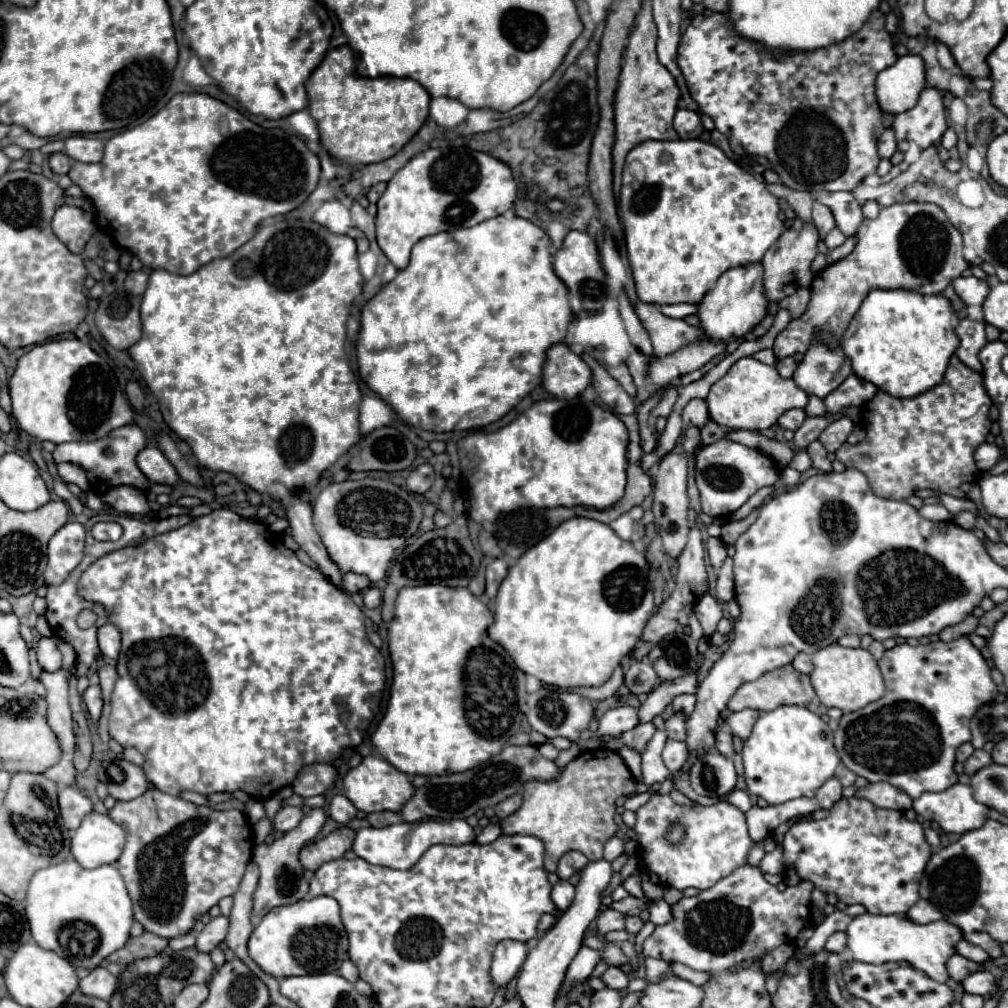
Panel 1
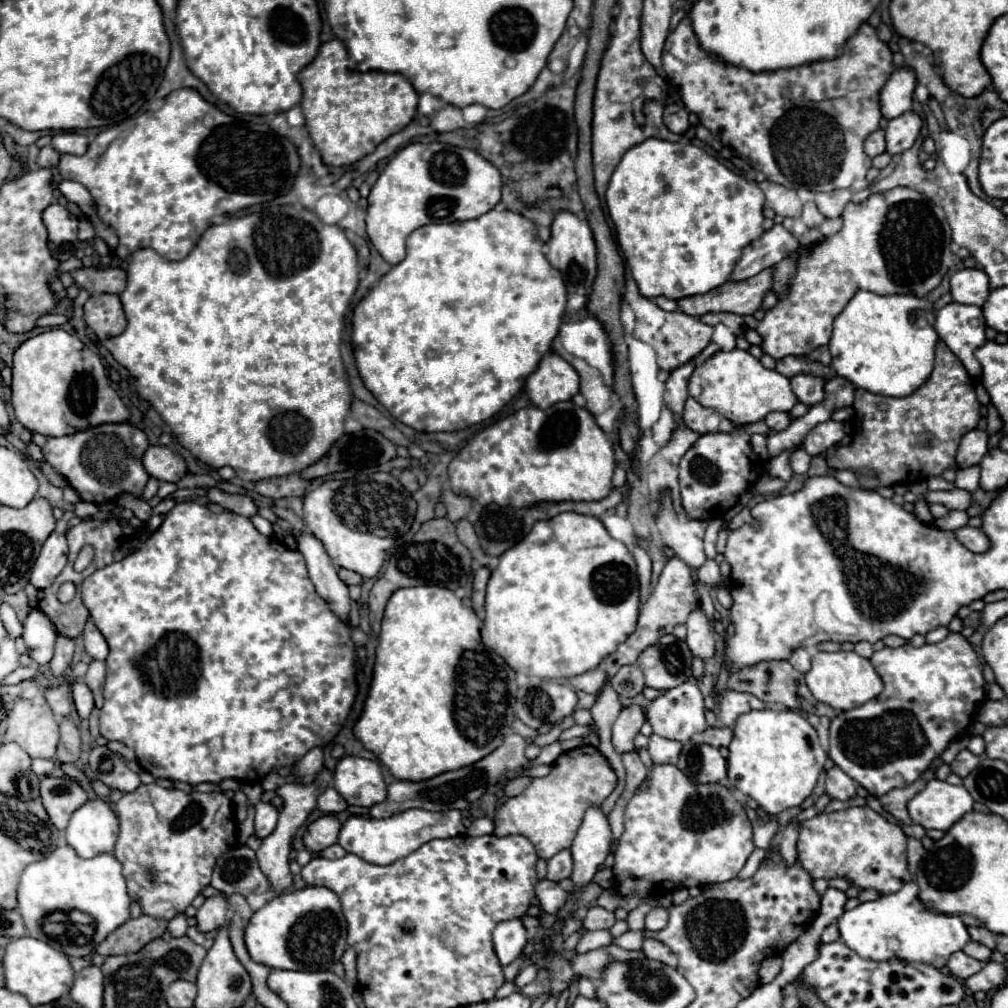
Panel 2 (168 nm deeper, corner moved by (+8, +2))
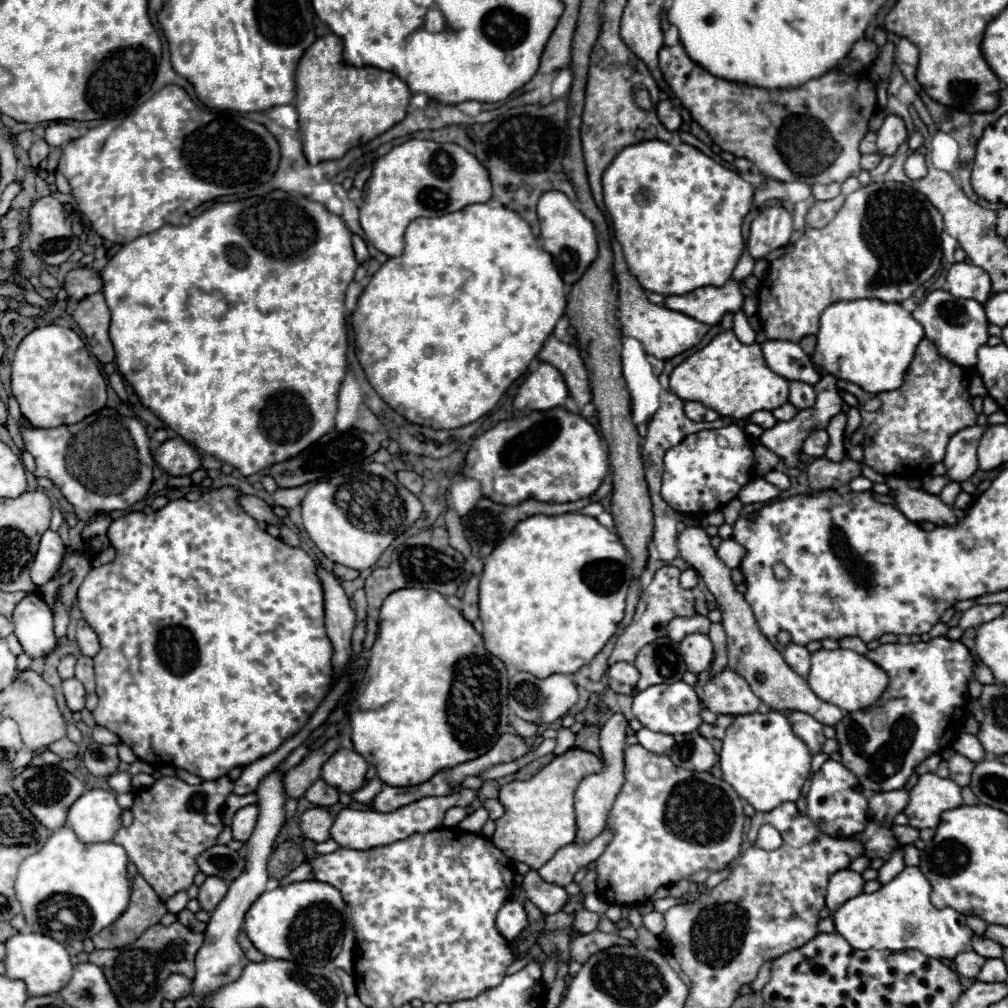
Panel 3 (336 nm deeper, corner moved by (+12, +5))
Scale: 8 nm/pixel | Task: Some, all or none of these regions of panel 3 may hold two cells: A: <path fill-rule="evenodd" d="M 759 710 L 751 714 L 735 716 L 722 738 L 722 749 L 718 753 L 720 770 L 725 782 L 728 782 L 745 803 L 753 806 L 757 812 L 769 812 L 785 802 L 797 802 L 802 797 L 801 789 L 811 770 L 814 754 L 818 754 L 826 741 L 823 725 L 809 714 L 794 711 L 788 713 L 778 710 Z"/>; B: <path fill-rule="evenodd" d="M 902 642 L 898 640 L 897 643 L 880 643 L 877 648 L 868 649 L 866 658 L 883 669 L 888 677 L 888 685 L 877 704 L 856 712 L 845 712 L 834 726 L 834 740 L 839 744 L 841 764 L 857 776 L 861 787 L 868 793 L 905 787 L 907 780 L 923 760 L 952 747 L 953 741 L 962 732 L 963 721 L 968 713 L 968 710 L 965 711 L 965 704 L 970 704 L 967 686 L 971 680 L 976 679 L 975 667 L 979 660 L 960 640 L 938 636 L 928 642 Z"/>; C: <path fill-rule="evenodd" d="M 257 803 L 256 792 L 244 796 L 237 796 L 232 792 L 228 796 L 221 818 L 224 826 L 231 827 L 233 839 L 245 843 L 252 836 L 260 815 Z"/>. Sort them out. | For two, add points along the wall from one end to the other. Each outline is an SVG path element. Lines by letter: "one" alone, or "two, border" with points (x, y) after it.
A: two, border (787, 714), (792, 730), (807, 745), (813, 755)
B: one
C: two, border (255, 804), (251, 803), (242, 807), (232, 818), (230, 826)

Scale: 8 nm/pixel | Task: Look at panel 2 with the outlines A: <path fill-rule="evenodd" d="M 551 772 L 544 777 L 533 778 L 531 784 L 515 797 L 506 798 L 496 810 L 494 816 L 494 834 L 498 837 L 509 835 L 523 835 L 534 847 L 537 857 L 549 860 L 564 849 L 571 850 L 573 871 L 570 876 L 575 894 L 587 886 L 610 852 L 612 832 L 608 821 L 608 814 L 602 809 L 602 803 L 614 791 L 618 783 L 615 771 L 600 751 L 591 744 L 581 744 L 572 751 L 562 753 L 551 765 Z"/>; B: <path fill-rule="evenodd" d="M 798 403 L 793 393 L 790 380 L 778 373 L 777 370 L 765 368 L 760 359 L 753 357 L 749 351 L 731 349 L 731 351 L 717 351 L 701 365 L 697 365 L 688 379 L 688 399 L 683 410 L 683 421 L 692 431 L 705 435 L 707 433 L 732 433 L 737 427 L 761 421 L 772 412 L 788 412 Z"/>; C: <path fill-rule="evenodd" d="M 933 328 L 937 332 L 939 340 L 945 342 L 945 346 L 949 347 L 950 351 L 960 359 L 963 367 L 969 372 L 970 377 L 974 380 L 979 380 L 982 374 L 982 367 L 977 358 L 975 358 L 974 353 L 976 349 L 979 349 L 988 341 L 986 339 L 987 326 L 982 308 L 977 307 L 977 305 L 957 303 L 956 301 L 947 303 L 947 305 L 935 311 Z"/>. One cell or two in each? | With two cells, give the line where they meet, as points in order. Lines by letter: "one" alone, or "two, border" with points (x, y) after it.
A: two, border (601, 804), (594, 803), (583, 813), (582, 820), (569, 847), (570, 849)
B: two, border (688, 396), (692, 396), (702, 406), (716, 410), (736, 427)
C: one

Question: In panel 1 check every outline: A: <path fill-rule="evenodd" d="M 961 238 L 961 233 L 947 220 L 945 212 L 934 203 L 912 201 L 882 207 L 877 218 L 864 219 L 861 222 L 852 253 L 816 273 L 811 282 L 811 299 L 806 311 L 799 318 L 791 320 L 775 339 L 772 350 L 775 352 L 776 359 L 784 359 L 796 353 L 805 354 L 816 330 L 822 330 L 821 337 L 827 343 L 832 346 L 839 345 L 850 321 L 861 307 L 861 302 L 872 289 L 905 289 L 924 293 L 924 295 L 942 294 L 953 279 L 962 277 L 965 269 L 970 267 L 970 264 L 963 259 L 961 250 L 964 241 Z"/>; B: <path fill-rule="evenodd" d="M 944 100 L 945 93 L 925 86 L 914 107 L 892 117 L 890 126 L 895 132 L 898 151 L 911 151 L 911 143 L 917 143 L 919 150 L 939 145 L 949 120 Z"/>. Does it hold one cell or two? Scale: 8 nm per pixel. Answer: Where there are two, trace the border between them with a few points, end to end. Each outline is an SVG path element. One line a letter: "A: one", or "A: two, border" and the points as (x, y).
A: one
B: one

